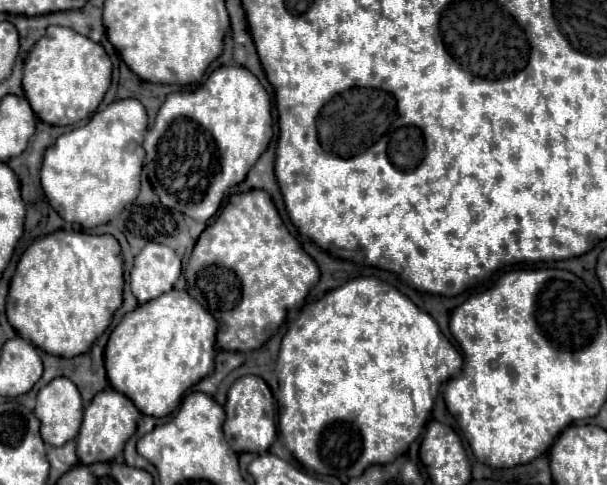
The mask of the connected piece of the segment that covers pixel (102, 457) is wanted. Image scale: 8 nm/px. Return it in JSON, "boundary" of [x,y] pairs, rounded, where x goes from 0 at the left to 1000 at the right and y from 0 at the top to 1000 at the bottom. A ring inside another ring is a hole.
{"boundary":[[[173,802],[153,819],[153,827],[140,839],[137,872],[127,897],[127,938],[133,955],[160,955],[160,951],[183,951],[196,938],[206,922],[206,909],[222,893],[226,864],[232,852],[222,843],[216,823],[203,819],[203,810],[189,802]]]}

